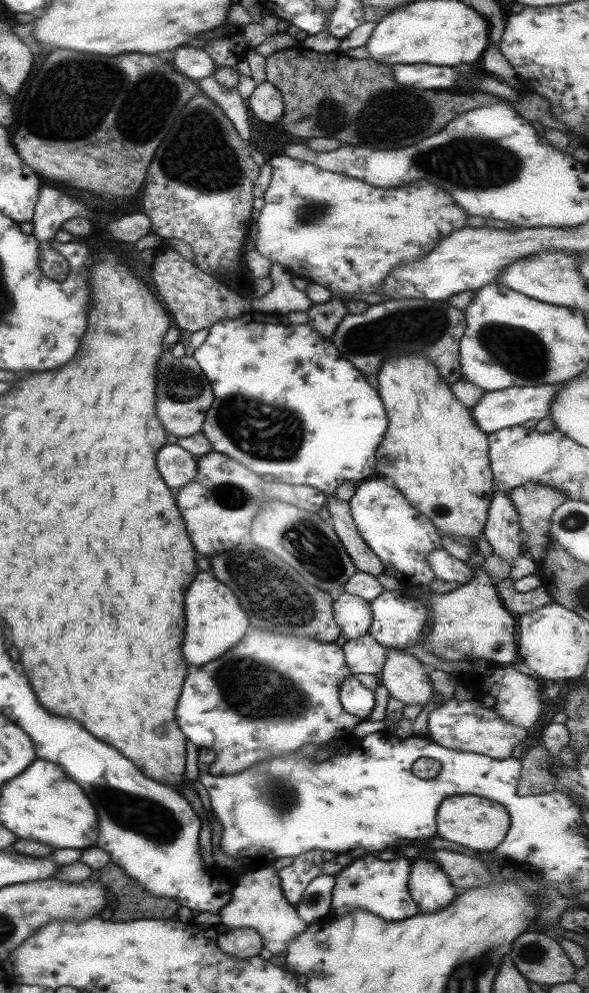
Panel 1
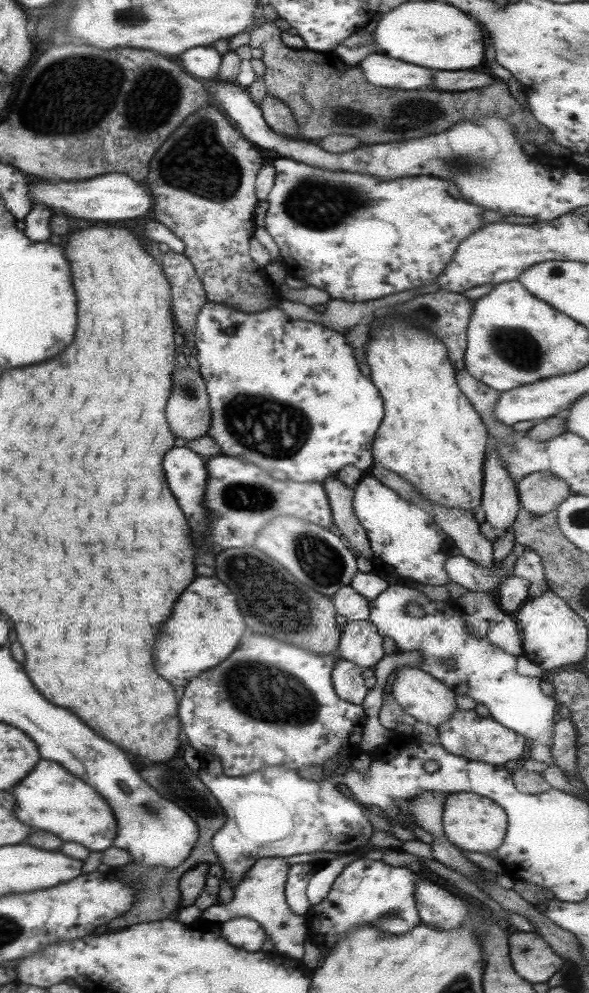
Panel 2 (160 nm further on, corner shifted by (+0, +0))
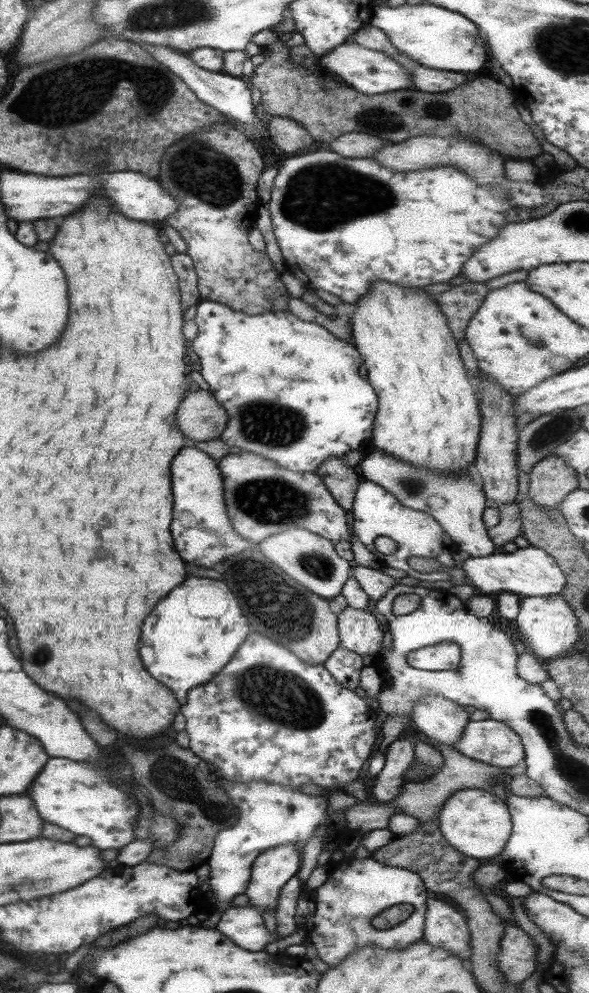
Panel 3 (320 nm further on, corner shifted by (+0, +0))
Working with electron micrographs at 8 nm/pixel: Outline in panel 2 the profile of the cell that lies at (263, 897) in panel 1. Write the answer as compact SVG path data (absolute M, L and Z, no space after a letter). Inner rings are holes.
M267 857L257 859L244 874L233 892L233 898L228 904L213 904L201 912L200 920L215 922L213 927L233 920L233 918L249 918L261 926L265 936L274 944L274 950L285 954L287 958L303 956L303 942L308 936L308 926L305 918L297 917L289 911L284 898L285 881L290 865L283 857Z

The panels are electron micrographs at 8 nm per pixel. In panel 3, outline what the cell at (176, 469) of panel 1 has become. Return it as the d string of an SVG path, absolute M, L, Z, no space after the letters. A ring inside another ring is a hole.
M183 448L171 462L171 490L173 490L173 520L169 526L173 548L189 566L211 568L217 560L235 556L251 542L232 529L224 505L223 482L218 461L197 448Z

